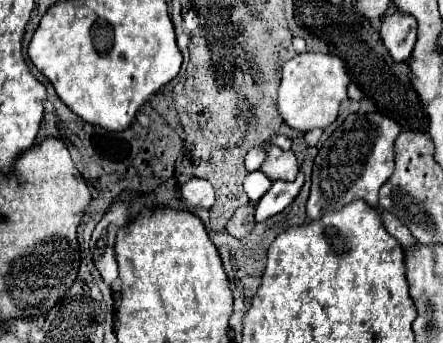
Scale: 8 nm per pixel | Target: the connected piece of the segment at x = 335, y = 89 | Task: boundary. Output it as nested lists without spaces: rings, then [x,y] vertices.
[[[299,53],[283,63],[283,79],[279,87],[279,113],[285,123],[299,131],[311,131],[315,127],[329,127],[339,113],[341,101],[347,97],[351,79],[345,63],[337,55],[325,53]]]

